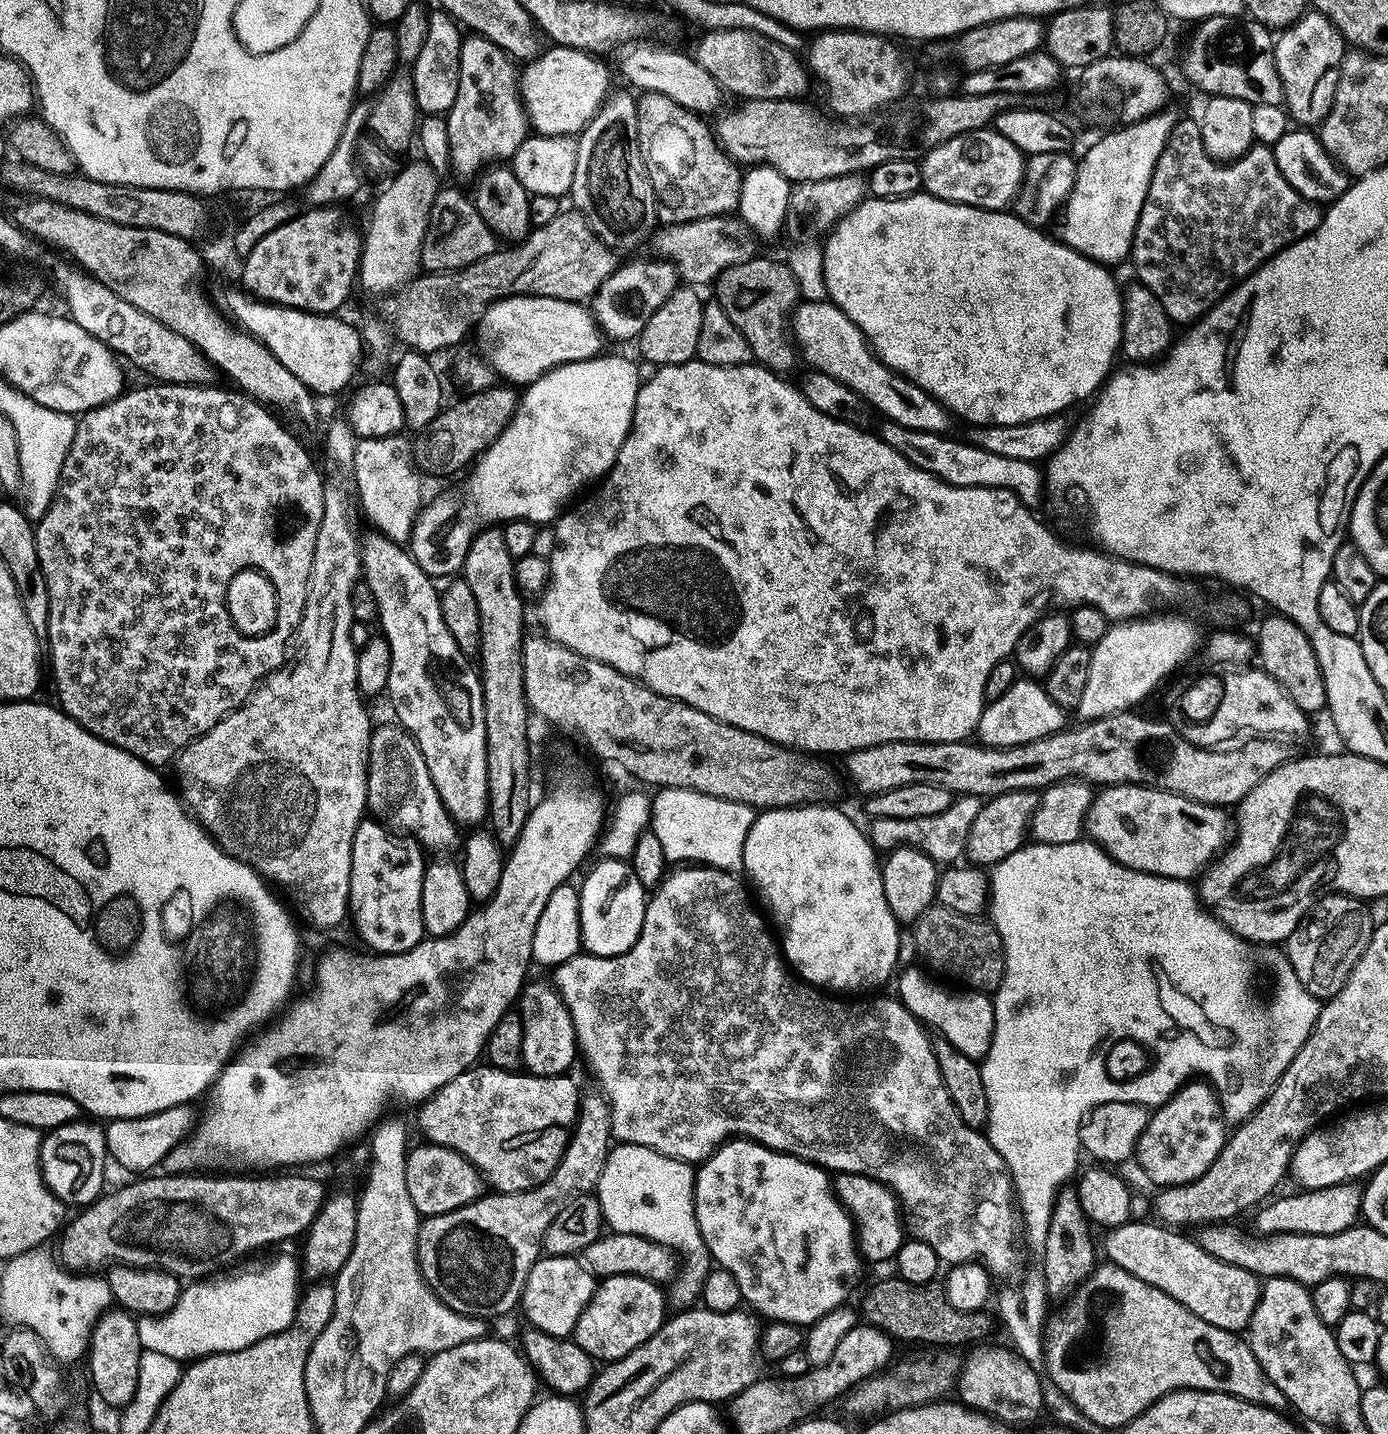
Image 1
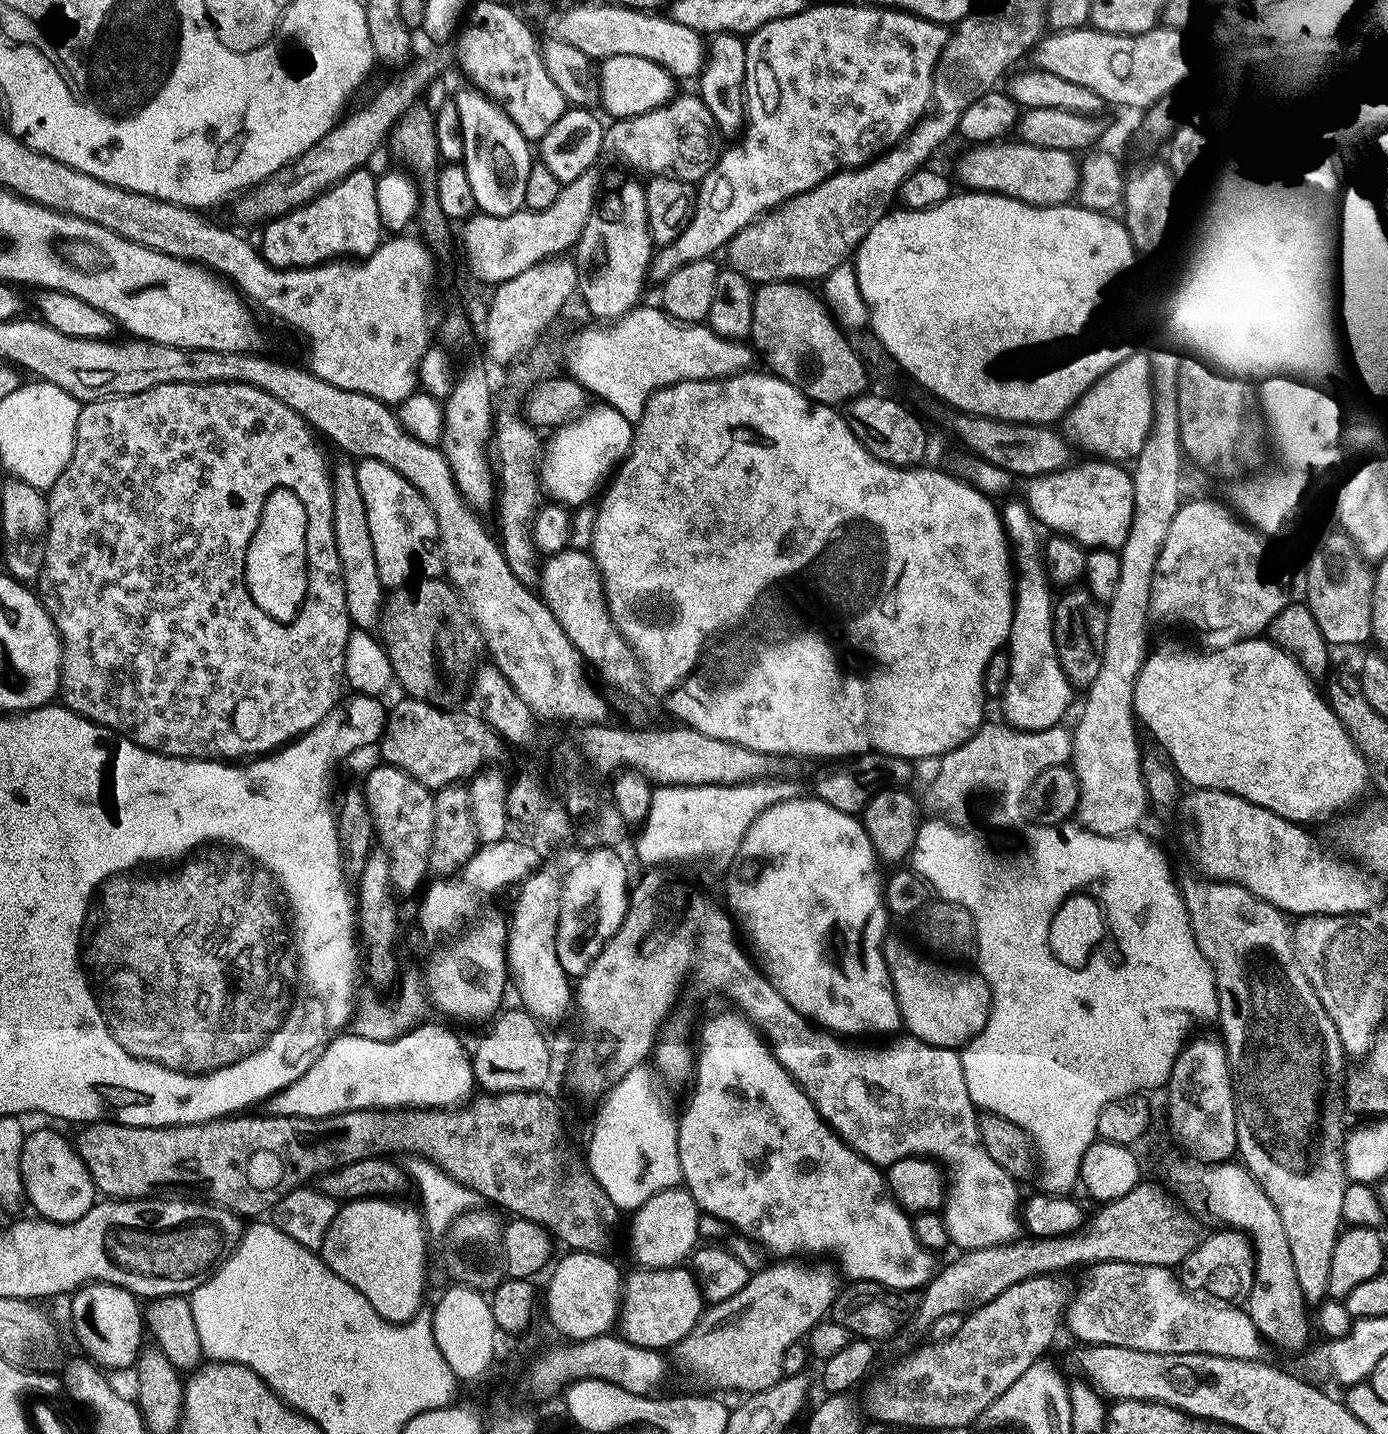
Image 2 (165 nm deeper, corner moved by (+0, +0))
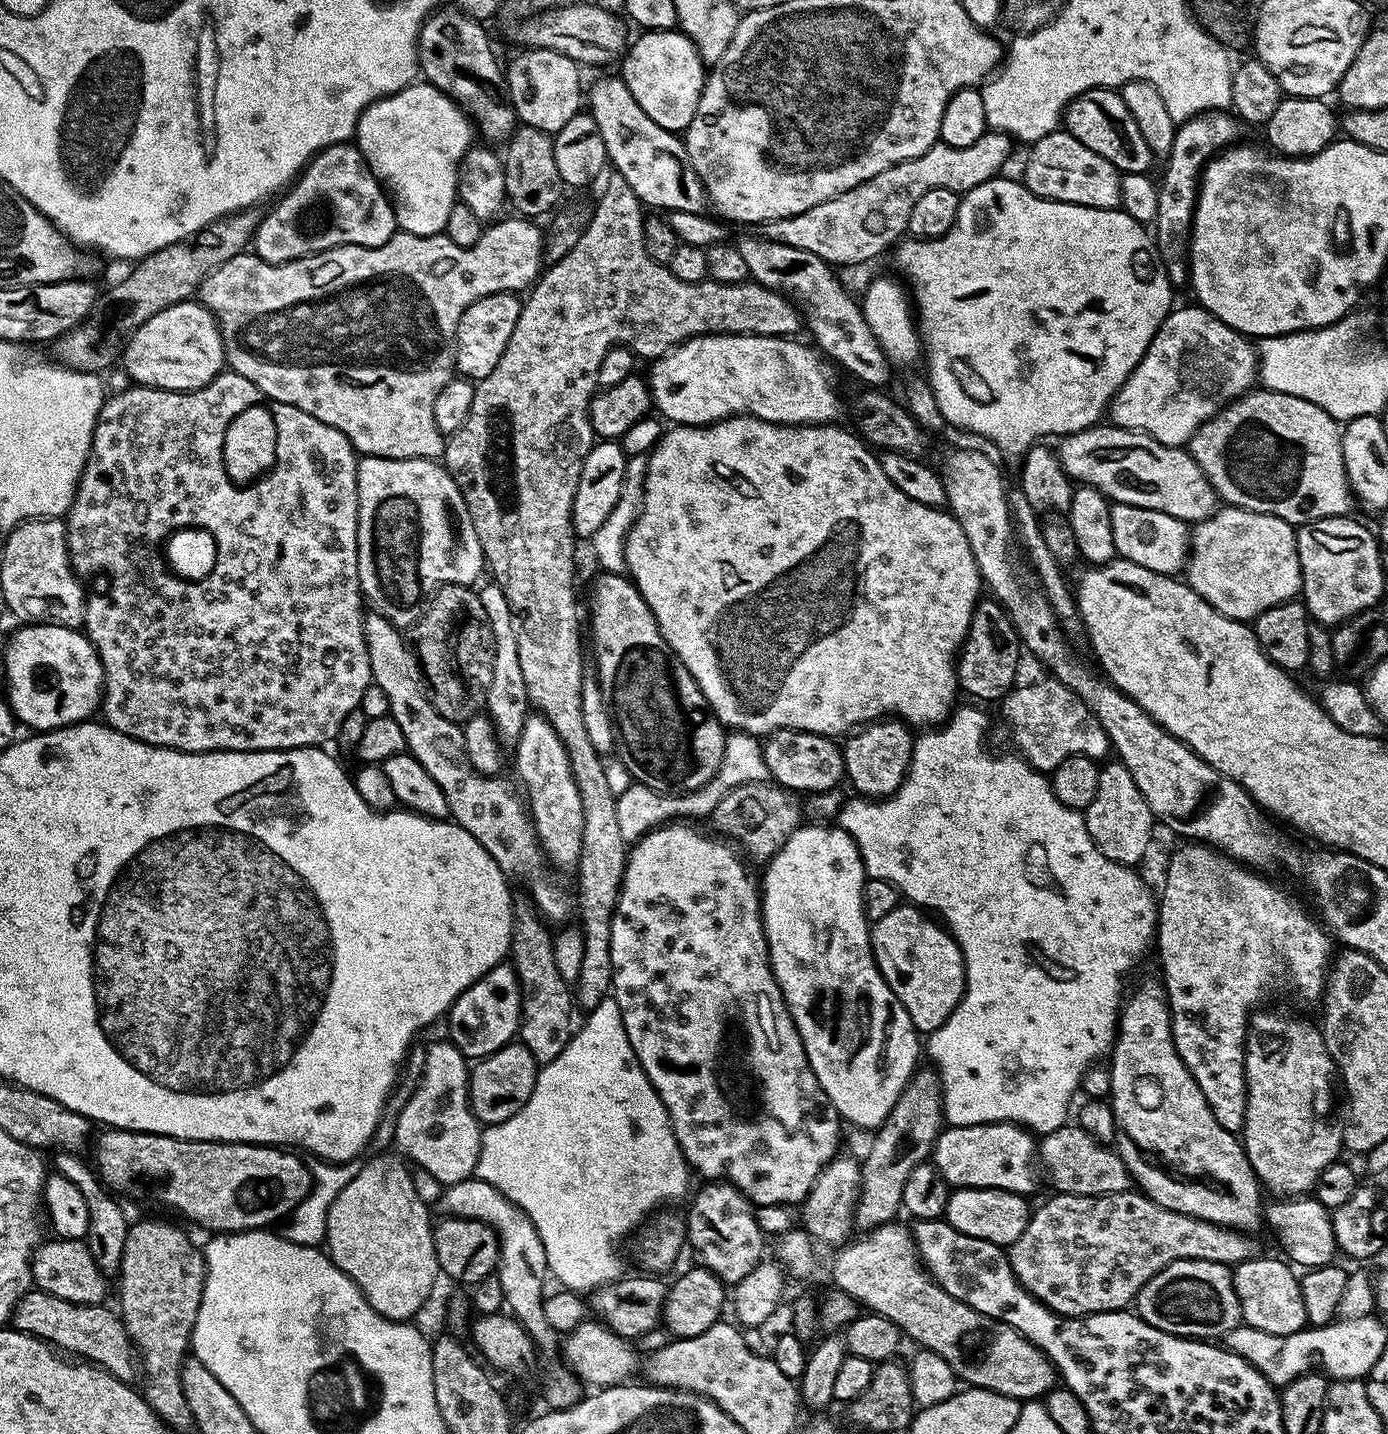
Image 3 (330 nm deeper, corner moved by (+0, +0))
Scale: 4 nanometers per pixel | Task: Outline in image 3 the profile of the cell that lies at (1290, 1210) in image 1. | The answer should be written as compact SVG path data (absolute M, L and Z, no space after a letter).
M1175 1260L1167 1264L1142 1286L1134 1301L1134 1311L1140 1319L1166 1334L1205 1342L1219 1341L1242 1324L1232 1268L1205 1260Z

